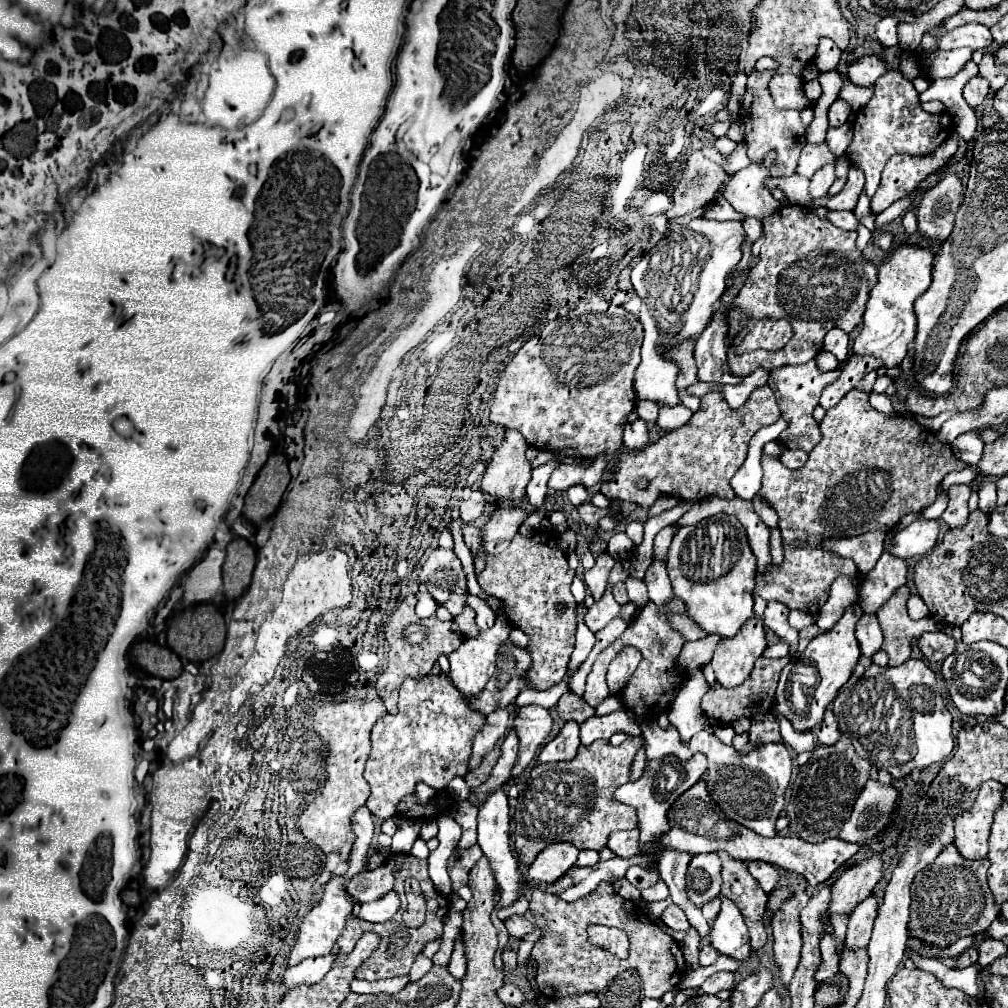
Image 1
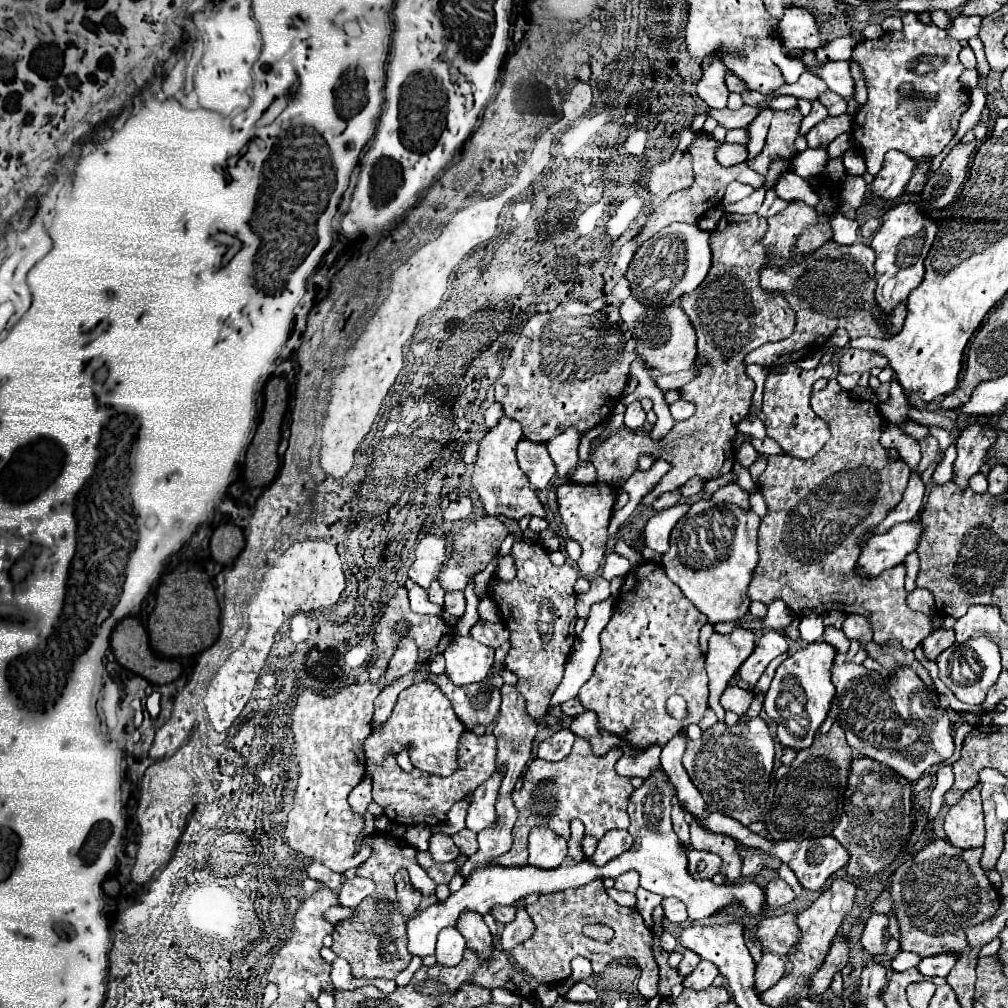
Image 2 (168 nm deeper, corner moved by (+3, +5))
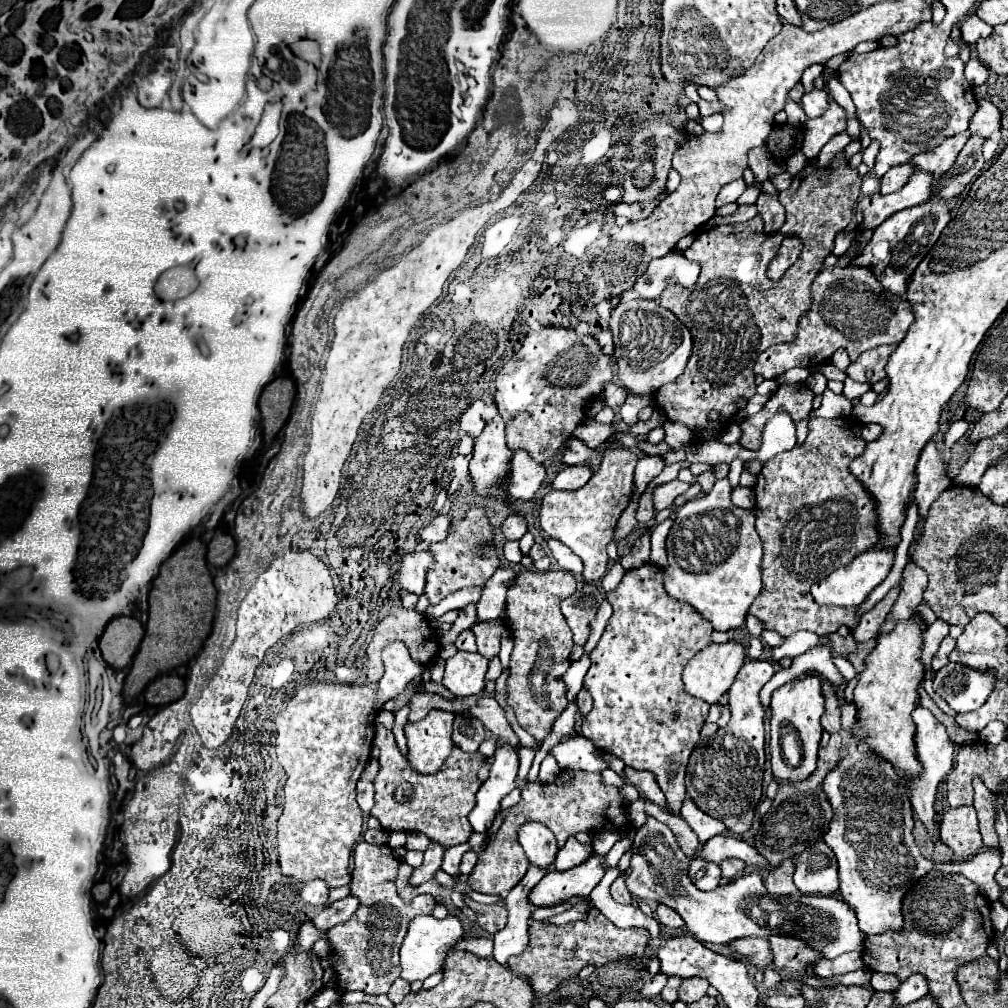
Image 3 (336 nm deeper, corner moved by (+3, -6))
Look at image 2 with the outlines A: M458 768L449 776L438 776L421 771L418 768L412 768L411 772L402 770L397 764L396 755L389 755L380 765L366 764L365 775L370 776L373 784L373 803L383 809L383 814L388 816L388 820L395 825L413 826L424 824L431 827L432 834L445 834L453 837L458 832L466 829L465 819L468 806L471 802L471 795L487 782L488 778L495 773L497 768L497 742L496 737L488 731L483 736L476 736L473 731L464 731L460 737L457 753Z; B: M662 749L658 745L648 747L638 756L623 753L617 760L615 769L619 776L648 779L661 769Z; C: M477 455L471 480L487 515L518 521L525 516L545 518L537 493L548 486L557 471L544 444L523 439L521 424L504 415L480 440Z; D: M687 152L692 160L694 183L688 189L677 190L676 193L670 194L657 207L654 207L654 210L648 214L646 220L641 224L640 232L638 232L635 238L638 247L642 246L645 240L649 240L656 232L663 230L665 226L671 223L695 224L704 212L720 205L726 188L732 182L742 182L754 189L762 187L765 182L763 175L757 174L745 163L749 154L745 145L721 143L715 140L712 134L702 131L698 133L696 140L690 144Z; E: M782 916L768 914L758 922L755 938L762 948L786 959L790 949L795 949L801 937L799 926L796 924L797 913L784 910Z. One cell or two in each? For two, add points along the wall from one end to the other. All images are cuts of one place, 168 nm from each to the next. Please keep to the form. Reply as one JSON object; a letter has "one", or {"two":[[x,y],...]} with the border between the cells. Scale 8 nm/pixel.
{"A":{"two":[[469,796],[458,801],[450,808],[444,822],[438,826],[431,827]]},"B":"one","C":{"two":[[522,439],[515,448],[517,465],[525,475],[529,485],[537,492]]},"D":{"two":[[721,143],[715,150],[715,158],[723,166],[728,167],[739,162],[744,163]]},"E":"one"}

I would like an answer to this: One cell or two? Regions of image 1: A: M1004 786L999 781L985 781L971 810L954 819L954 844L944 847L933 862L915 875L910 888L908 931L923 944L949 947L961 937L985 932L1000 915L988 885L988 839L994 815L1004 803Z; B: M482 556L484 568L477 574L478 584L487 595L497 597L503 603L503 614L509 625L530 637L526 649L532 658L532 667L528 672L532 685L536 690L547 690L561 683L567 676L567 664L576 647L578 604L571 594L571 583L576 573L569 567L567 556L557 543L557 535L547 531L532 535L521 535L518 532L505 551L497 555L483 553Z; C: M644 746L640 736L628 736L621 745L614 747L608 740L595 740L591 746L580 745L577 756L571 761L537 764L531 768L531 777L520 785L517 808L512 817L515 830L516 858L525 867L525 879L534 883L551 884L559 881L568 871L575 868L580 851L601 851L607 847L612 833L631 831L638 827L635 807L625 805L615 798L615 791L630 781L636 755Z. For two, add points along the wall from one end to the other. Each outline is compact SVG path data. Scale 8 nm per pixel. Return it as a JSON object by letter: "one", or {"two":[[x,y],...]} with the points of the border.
{"A":{"two":[[954,844],[958,852],[967,859],[987,858]]},"B":"one","C":{"two":[[580,850],[571,842],[561,841],[549,844],[525,867]]}}

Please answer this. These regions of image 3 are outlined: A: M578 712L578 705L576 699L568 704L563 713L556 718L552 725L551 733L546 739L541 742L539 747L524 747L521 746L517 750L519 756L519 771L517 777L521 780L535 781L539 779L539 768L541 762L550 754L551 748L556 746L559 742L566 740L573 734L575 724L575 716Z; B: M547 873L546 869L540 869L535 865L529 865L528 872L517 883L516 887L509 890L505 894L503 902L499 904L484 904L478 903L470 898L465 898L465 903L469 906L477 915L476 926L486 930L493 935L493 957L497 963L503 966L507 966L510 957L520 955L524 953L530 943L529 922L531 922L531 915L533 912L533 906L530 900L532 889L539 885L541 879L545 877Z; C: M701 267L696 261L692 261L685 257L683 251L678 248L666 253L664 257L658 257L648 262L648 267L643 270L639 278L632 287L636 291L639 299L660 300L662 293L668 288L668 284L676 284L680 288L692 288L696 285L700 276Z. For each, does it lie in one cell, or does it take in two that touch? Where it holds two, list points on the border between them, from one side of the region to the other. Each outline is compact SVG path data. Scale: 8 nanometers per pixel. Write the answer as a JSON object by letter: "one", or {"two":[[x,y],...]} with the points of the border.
{"A":{"two":[[537,747],[527,771],[526,779]]},"B":{"two":[[503,901],[507,909],[507,920],[503,927],[494,934]]},"C":"one"}

